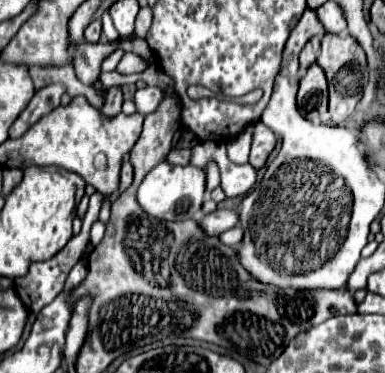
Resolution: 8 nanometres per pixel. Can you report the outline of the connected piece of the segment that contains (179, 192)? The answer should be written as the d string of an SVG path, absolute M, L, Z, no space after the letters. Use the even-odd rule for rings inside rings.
M163 161L157 167L153 167L143 179L137 191L137 201L141 203L143 211L151 217L157 217L163 221L183 221L183 219L195 219L197 207L201 215L203 195L205 195L205 171L201 167L195 167L195 165L181 167L181 165L171 165Z

